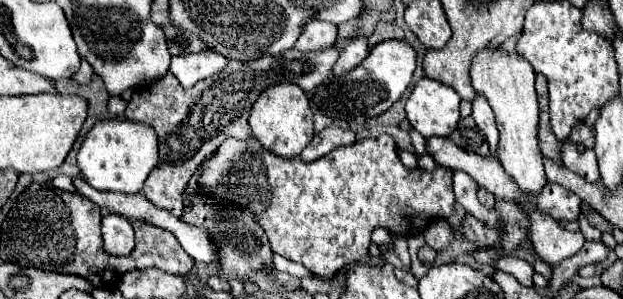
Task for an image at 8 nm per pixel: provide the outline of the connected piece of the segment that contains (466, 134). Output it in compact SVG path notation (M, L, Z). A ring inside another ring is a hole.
M473 117L459 119L459 129L455 129L455 133L451 133L449 139L459 147L463 147L465 151L473 151L477 155L489 155L489 145L485 141L485 135L481 133L481 129L477 129Z

